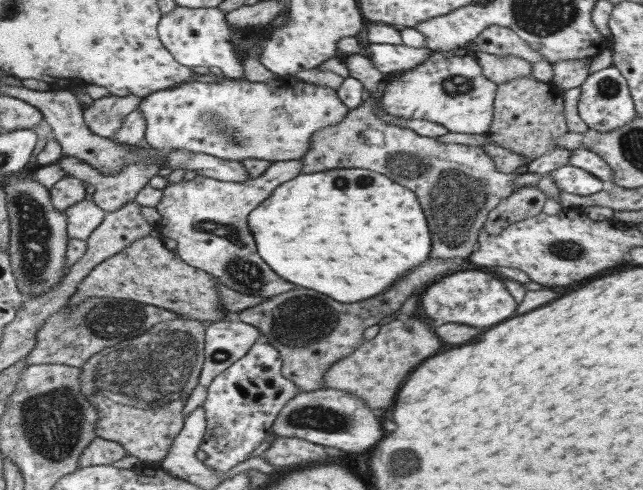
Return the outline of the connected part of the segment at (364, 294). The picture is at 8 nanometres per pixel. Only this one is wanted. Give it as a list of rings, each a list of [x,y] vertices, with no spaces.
[[[335,168],[294,176],[249,212],[247,226],[253,234],[257,254],[279,278],[321,292],[343,304],[367,300],[385,292],[393,282],[405,276],[405,272],[421,264],[431,250],[425,216],[413,191],[377,172],[355,168]]]

